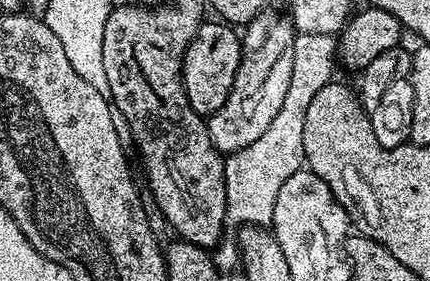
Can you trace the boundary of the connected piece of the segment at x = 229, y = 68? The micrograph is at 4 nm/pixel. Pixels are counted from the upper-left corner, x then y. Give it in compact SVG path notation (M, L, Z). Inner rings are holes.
M225 21L213 22L202 22L196 37L192 37L182 62L182 84L190 107L203 117L213 115L216 109L220 109L220 105L224 105L224 101L228 101L232 81L236 81L236 69L240 69L242 60L242 40L239 32Z

